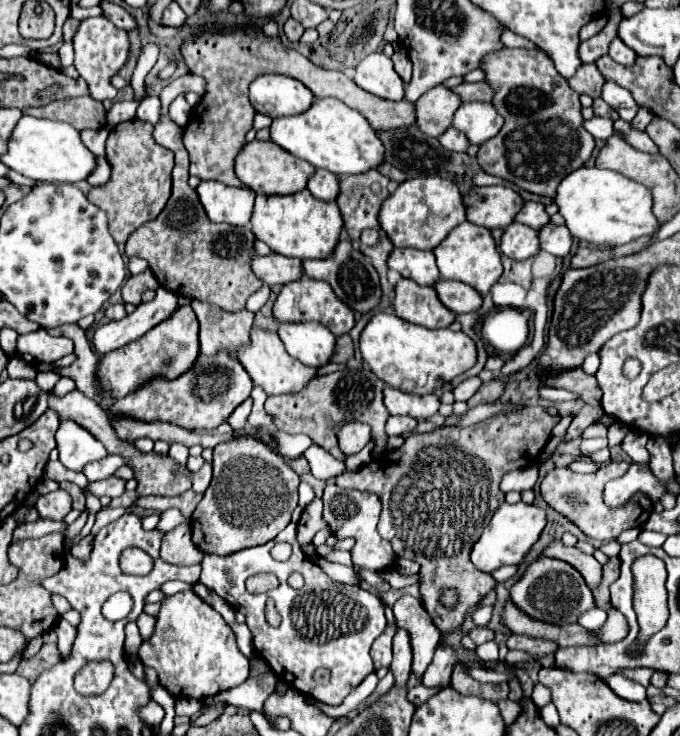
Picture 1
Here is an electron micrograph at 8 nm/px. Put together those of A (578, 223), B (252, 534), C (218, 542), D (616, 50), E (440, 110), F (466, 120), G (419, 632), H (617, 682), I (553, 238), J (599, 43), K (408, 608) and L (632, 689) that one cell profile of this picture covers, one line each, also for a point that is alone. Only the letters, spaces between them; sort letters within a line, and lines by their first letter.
A
B C
D
E
F
G K
H L
I
J

